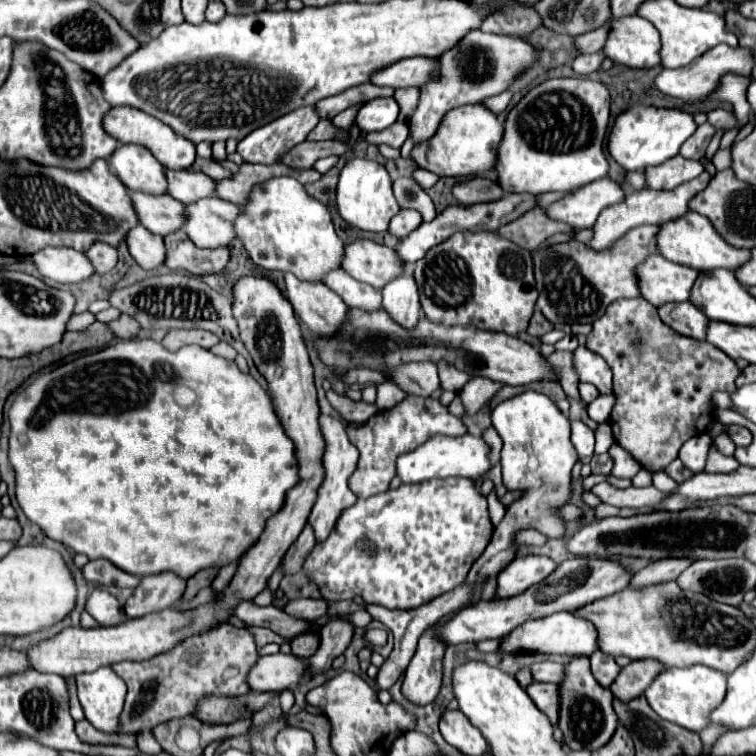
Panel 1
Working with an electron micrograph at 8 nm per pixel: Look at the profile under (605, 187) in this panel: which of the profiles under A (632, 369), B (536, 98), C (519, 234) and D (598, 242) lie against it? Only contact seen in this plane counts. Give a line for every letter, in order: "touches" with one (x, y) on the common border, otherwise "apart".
A: apart
B: touches (585, 183)
C: touches (558, 220)
D: touches (608, 206)

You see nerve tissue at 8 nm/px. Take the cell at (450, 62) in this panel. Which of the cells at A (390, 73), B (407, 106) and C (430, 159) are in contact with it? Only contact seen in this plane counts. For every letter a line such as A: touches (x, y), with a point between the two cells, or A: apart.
A: touches (431, 76)
B: touches (416, 104)
C: touches (443, 119)

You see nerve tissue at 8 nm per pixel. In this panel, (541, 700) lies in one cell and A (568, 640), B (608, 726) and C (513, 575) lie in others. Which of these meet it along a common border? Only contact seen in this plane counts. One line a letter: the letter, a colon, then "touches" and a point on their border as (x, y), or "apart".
A: apart
B: touches (558, 705)
C: apart

